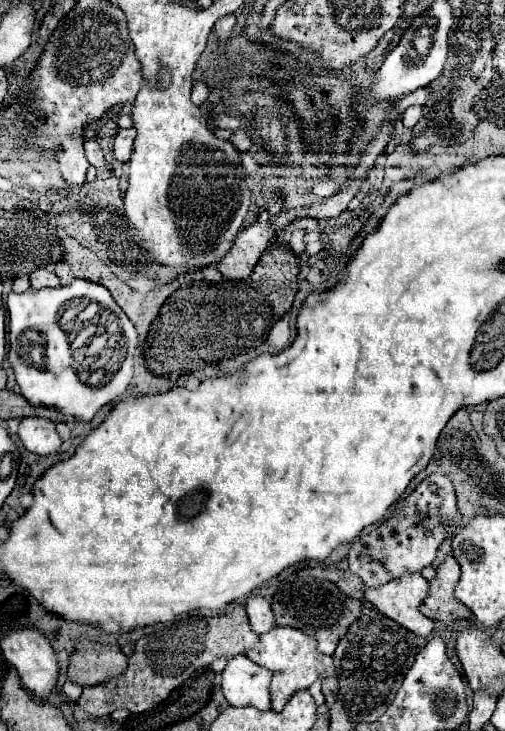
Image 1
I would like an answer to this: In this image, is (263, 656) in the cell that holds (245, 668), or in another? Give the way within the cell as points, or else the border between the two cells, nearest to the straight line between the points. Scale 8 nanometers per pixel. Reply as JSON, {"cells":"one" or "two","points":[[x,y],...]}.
{"cells":"two","points":[[245,654],[252,662],[271,672],[269,687],[271,709]]}

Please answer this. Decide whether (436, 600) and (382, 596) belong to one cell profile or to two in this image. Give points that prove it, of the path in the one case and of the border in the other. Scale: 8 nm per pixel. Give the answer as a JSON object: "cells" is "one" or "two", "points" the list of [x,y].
{"cells":"two","points":[[429,581],[428,595],[422,600],[419,609],[424,616],[435,621]]}

